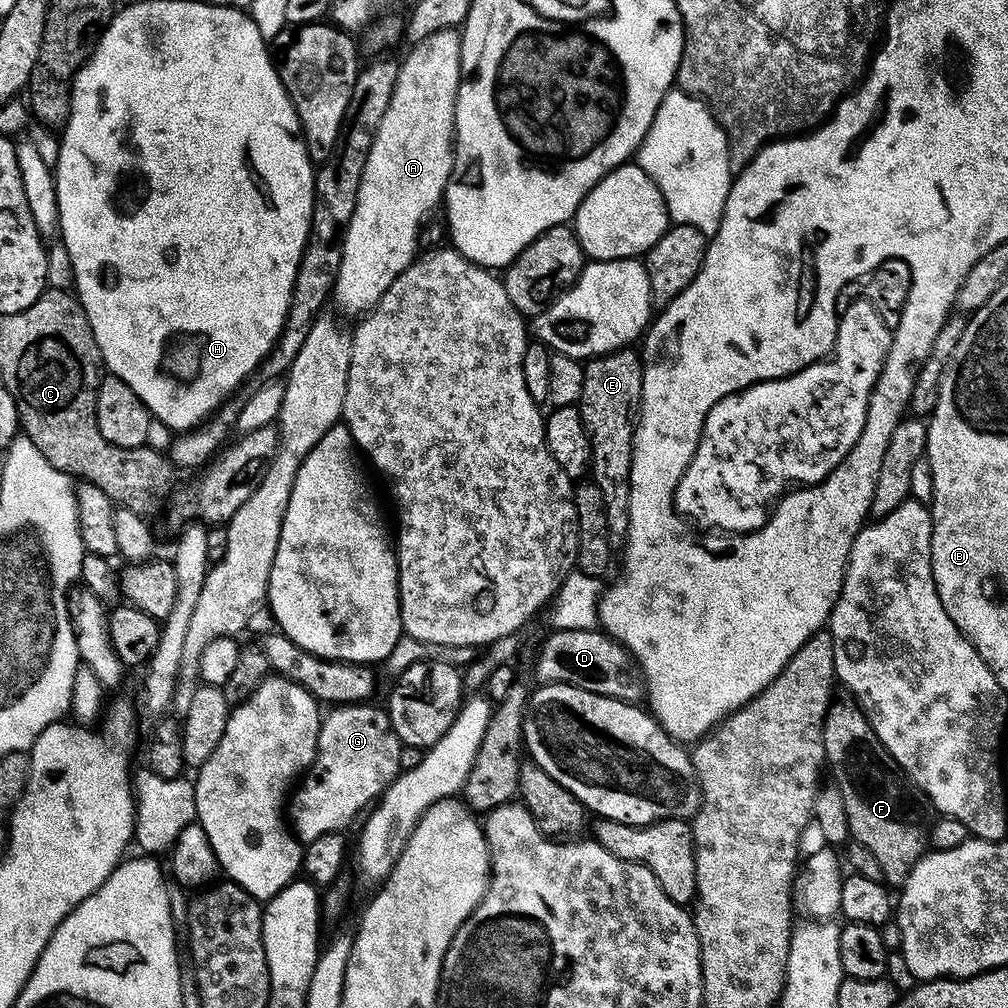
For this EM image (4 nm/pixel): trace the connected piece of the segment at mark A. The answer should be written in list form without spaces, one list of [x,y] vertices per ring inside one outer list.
[[[456,28],[435,30],[421,41],[413,43],[402,56],[398,82],[378,130],[372,133],[370,154],[362,170],[354,214],[344,232],[342,262],[339,264],[332,302],[346,316],[361,317],[375,306],[382,294],[397,280],[398,274],[409,267],[418,250],[419,231],[432,207],[441,203],[444,187],[452,173],[454,133],[456,130],[456,95],[460,85],[462,42]]]

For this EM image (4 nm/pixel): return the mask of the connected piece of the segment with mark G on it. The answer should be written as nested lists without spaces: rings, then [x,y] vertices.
[[[368,702],[342,704],[329,707],[323,713],[312,767],[303,773],[302,779],[295,785],[290,796],[290,803],[286,808],[287,815],[290,817],[291,831],[297,840],[307,842],[318,838],[318,834],[347,829],[347,824],[356,815],[359,817],[379,797],[380,793],[400,775],[399,750],[401,742],[396,737],[396,731],[392,728],[387,711],[383,707],[371,708],[371,706],[372,704]]]

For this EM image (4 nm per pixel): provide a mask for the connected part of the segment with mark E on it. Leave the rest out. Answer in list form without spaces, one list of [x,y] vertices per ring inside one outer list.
[[[632,350],[593,356],[584,364],[584,381],[578,405],[586,434],[590,438],[592,463],[591,483],[602,490],[602,502],[606,502],[606,526],[613,545],[625,543],[630,522],[630,470],[632,469],[632,443],[636,437],[636,421],[642,398],[644,361]]]

